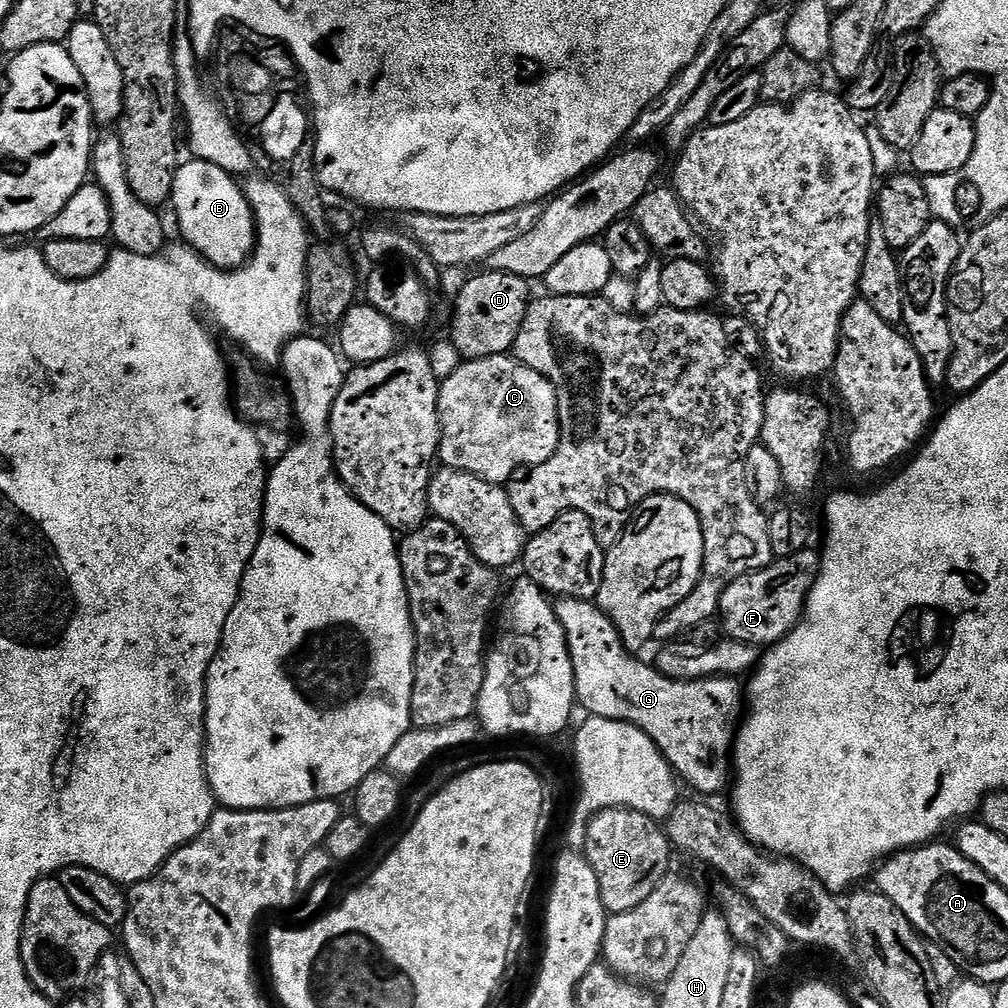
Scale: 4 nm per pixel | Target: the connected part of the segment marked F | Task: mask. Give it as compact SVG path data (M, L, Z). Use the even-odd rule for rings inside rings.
M815 547L803 548L793 556L773 559L766 568L758 568L728 582L720 599L718 619L727 639L771 646L789 636L800 623L804 605L820 572L821 553Z

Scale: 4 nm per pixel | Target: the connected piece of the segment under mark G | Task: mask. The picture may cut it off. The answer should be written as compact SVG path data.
M565 596L555 601L554 607L558 622L566 634L574 666L576 704L584 707L588 716L621 720L638 726L668 759L673 773L690 787L700 792L720 792L726 783L726 788L730 780L730 757L742 719L741 681L730 676L707 676L705 680L671 680L651 663L643 664L639 655L626 650L610 618L606 618L604 611L593 601Z

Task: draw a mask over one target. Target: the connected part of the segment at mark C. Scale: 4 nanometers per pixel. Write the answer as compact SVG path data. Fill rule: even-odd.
M512 354L464 360L460 363L454 374L450 374L441 383L438 414L439 463L445 468L474 474L491 484L507 485L519 473L516 472L519 468L531 470L537 464L546 462L558 450L560 419L556 387L542 374L538 374L538 370L530 370L530 366L526 366Z

